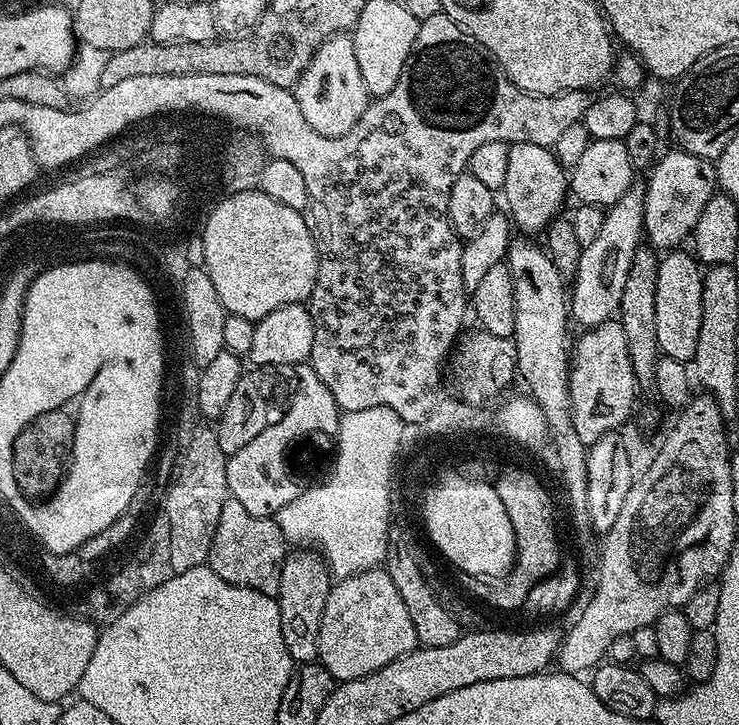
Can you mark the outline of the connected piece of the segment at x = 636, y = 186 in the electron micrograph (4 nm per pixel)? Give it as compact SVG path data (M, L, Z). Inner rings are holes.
M632 183L630 190L606 209L594 242L582 247L582 258L570 284L570 316L575 323L577 320L581 324L581 329L593 328L617 315L622 289L630 274L630 262L634 262L634 254L641 247L644 236L644 190L643 183Z

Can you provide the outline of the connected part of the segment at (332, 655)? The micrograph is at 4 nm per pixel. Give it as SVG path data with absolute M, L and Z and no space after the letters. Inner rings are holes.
M383 567L371 568L333 583L326 598L326 610L322 610L322 630L318 630L318 662L332 675L333 681L343 682L374 674L374 670L382 670L382 666L394 662L394 658L402 658L402 654L413 652L417 646L410 610L406 610L406 602L402 602L394 582L390 582L390 574Z

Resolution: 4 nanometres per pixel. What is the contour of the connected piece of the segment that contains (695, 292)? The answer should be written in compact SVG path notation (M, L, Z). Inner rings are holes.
M668 250L660 256L654 323L658 329L658 346L663 355L685 362L691 362L694 358L694 350L698 350L698 329L702 327L703 281L702 265L691 251Z

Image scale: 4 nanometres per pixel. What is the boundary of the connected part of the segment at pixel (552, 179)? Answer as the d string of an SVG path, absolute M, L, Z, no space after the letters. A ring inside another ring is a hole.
M522 142L509 145L509 169L506 170L506 182L502 189L502 197L504 196L506 204L508 206L507 211L515 224L526 232L526 234L532 234L528 232L541 233L545 230L550 221L556 219L561 215L562 209L560 208L564 204L564 199L569 199L570 196L570 176L566 171L565 165L561 164L556 159L555 151L542 146L537 146L533 143Z

